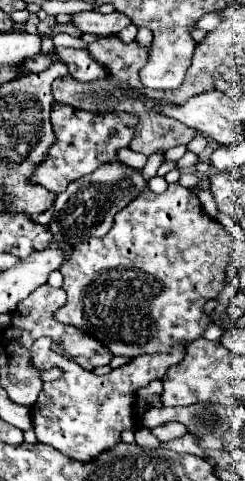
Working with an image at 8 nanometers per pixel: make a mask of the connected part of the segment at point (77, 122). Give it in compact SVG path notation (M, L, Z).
M67 106L53 108L51 122L57 142L51 146L47 160L35 170L35 176L31 178L33 184L43 184L51 192L63 192L71 180L83 178L95 168L117 160L117 150L129 146L135 130L135 116L95 116L93 112Z

